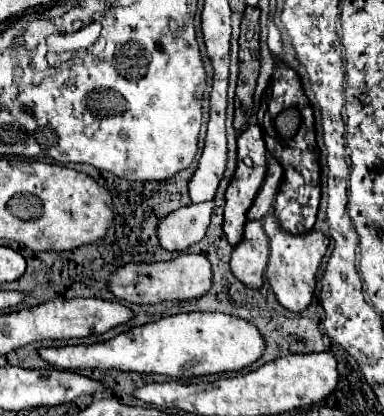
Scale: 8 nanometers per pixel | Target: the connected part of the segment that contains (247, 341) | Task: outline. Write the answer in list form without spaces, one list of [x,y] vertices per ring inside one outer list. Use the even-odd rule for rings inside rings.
[[[182,313],[164,317],[160,321],[134,327],[104,343],[76,345],[76,347],[42,347],[40,357],[54,369],[118,369],[136,373],[158,373],[174,379],[200,377],[214,373],[240,371],[252,365],[264,353],[264,339],[258,327],[240,317],[224,313]]]

